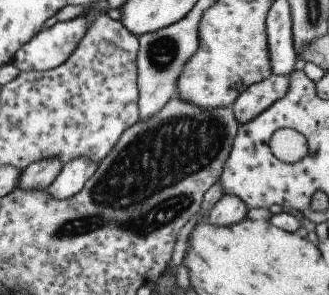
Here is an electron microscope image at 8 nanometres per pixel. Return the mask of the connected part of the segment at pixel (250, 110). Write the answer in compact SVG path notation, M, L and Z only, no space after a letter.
M272 73L267 79L247 87L231 105L235 119L245 124L263 113L265 109L277 103L277 99L287 95L289 81L291 81L290 75Z

